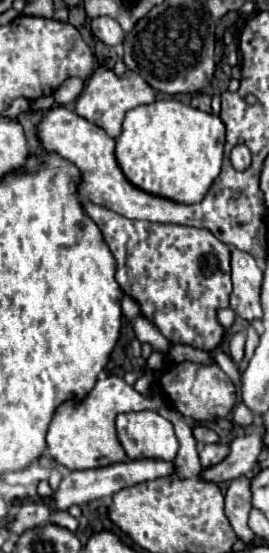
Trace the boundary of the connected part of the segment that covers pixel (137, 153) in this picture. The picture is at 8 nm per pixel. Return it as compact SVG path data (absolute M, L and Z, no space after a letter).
M168 98L168 100L156 100L152 104L138 106L126 114L122 134L116 140L116 160L124 176L134 186L150 194L170 198L180 204L194 204L206 196L208 188L220 174L224 142L226 142L226 126L220 120L220 116L192 108L176 98Z

